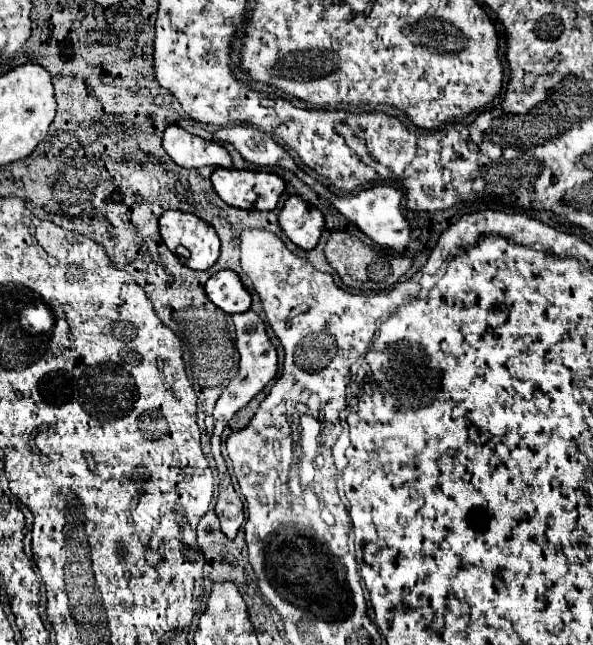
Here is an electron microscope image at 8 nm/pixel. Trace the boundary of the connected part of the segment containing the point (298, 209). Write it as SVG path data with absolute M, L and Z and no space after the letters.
M290 195L280 213L280 227L302 249L314 249L322 231L324 215L320 209L308 205L300 195Z

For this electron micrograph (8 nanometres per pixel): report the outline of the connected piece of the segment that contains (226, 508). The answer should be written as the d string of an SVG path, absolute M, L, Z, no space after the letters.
M220 487L218 499L216 499L216 515L222 525L222 533L228 539L234 539L240 525L244 523L244 511L242 511L242 501L236 495L234 487Z

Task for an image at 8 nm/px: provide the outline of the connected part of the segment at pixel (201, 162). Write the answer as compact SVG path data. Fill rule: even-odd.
M178 125L166 127L162 145L166 153L172 157L172 161L186 169L206 167L206 165L226 167L226 169L232 167L230 153L224 149L224 145L192 135Z

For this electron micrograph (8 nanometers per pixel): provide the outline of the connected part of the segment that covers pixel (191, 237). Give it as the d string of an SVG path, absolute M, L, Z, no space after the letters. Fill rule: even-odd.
M166 211L160 217L160 233L170 251L176 251L178 245L190 251L190 257L186 259L190 269L208 269L220 257L218 233L194 213Z

